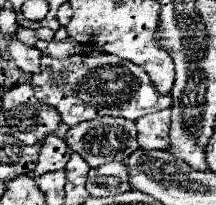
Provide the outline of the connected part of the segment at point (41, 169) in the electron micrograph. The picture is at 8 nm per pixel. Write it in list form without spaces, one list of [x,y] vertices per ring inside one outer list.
[[[48,135],[44,139],[44,143],[42,143],[34,175],[42,175],[42,173],[48,173],[48,171],[64,169],[68,159],[70,159],[70,155],[68,155],[66,141],[60,139],[60,137],[56,137],[56,135]]]

